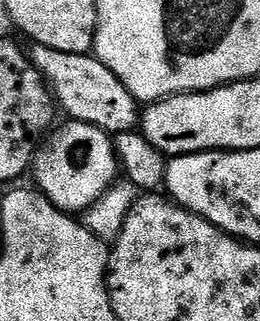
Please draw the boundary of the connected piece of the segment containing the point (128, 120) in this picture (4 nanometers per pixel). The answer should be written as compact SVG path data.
M33 45L30 50L30 57L36 66L36 71L43 76L44 81L48 83L48 88L52 92L53 99L61 111L68 113L67 117L74 122L85 122L99 130L105 130L109 136L125 134L139 127L142 117L141 103L137 102L134 95L102 64L102 60L93 56L91 53L71 54L70 52L58 52L54 48Z

